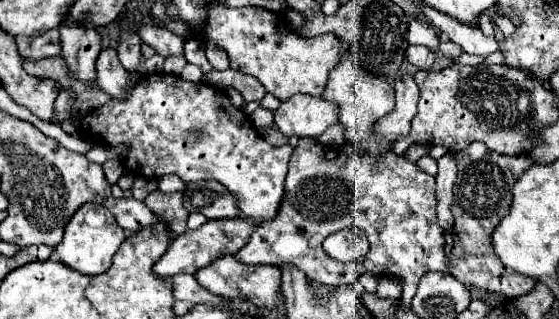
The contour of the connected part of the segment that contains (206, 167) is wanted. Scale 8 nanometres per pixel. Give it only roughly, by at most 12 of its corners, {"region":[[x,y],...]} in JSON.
{"region":[[148,74],[78,118],[132,176],[216,180],[256,226],[284,194],[224,90]]}

